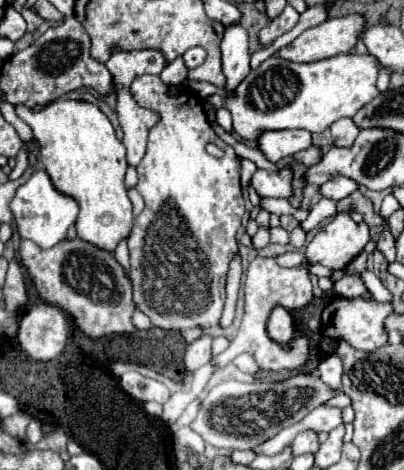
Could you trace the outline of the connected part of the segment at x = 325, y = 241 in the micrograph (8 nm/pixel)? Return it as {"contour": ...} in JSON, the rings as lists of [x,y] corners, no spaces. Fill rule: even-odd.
{"contour":[[[339,212],[307,246],[309,262],[319,262],[333,270],[343,268],[369,242],[369,224],[357,224],[349,212]]]}

